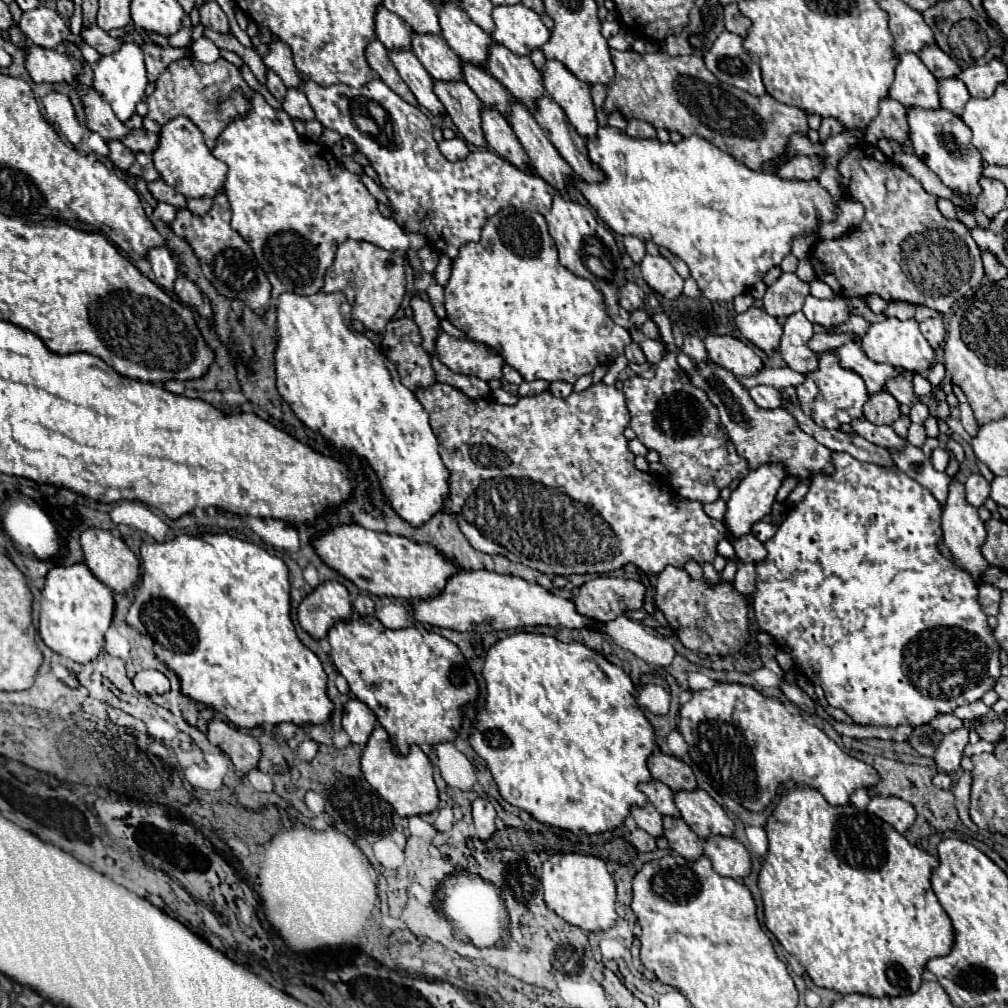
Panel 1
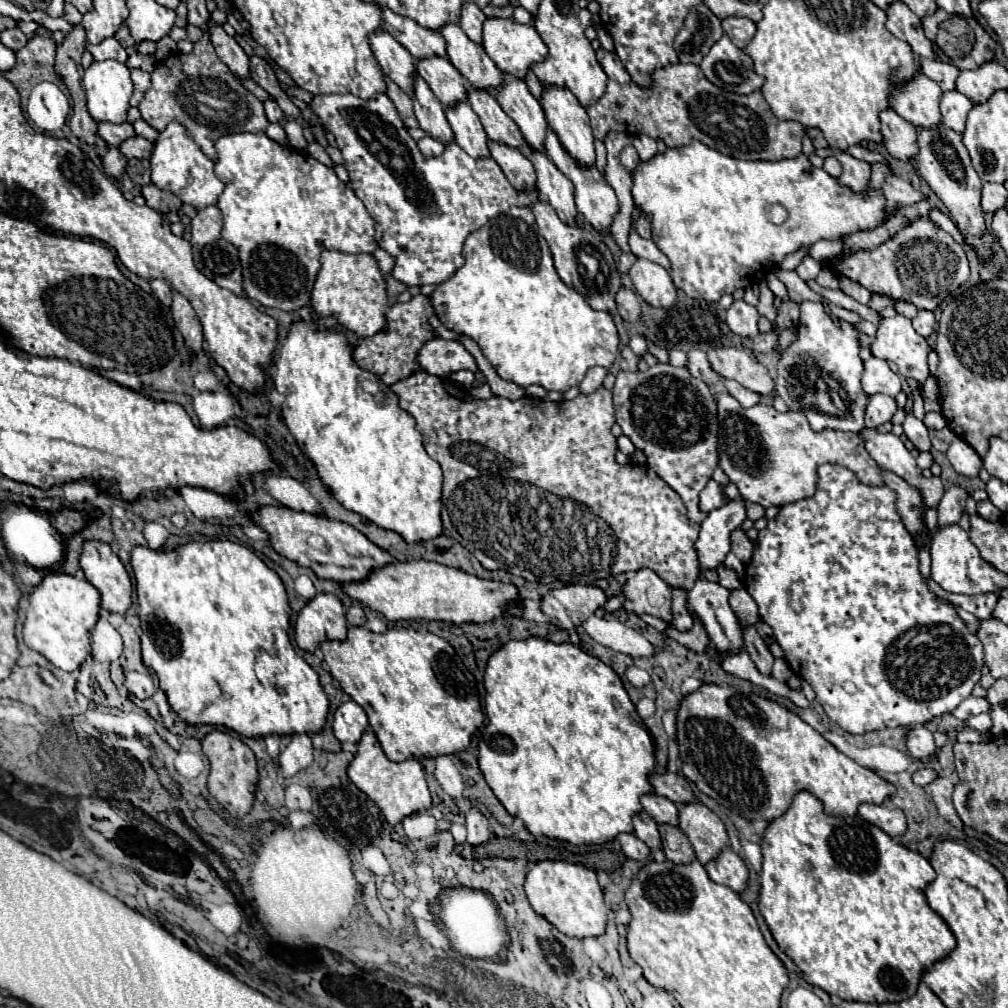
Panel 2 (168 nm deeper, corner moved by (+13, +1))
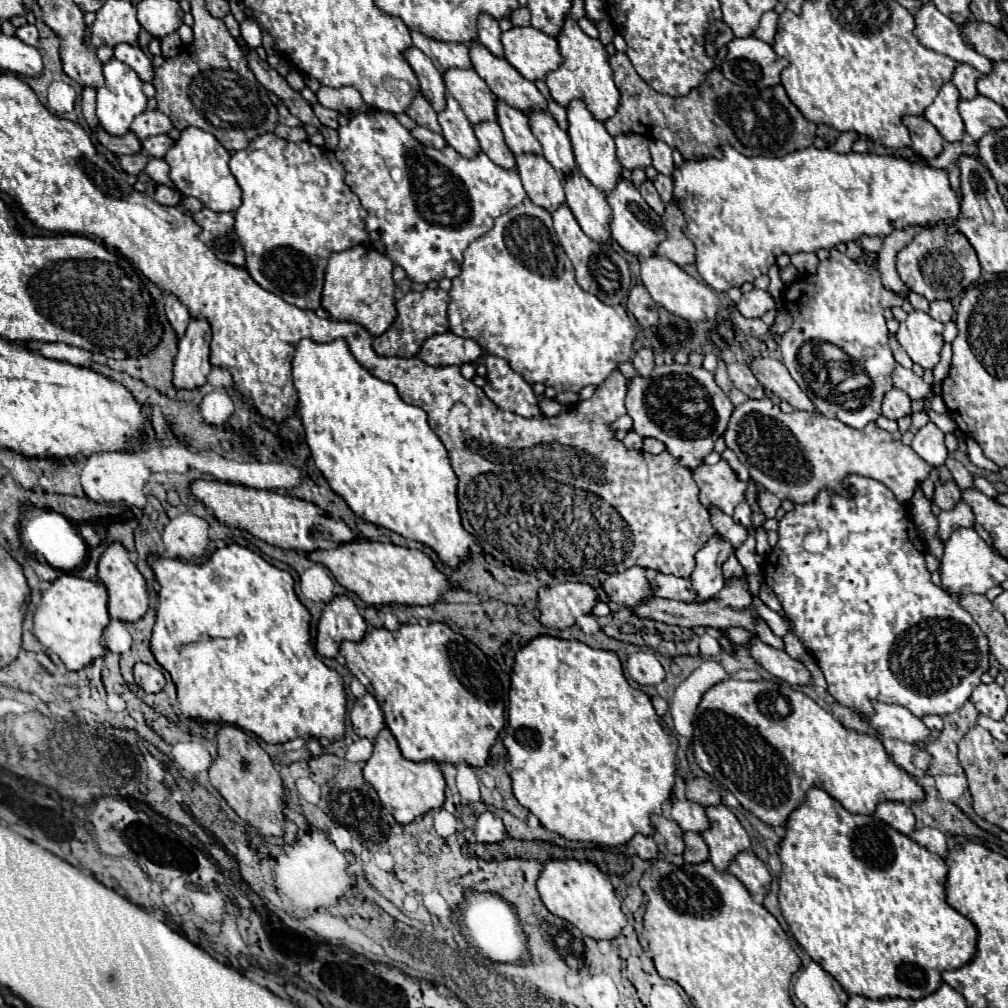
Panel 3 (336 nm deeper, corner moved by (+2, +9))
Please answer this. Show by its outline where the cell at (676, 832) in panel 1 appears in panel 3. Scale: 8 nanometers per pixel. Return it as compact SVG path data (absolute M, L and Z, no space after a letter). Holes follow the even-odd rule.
M685 833L685 851L683 851L683 859L687 863L701 863L709 859L709 847L705 845L703 837L699 833Z

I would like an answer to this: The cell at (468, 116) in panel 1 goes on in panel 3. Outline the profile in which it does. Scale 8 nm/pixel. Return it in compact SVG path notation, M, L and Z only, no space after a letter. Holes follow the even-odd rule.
M481 121L477 125L473 125L473 131L479 139L479 147L481 151L487 153L487 157L507 169L517 169L515 167L515 155L511 153L511 149L505 145L501 127L497 121Z

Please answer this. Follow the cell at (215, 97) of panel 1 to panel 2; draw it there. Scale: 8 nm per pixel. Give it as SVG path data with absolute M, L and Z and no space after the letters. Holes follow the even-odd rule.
M204 29L204 35L200 37L200 41L194 43L192 53L188 55L176 53L164 59L150 73L150 77L152 77L152 85L144 95L142 103L138 105L142 119L156 131L162 131L166 129L168 123L178 121L192 133L194 141L212 161L216 161L214 141L218 137L224 137L230 133L266 131L268 123L266 123L262 101L254 99L248 93L248 89L240 83L240 79L236 79L230 73L230 69L218 59L212 47L208 29ZM204 113L220 113L220 115L204 115Z

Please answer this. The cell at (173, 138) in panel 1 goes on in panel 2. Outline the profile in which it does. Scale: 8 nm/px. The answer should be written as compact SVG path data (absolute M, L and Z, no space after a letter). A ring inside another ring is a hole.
M170 123L160 133L158 141L154 143L150 167L152 167L152 183L158 189L174 193L182 203L188 203L196 209L204 209L206 205L216 205L222 189L226 187L214 173L214 161L208 159L202 153L202 149L198 149L188 129L178 123Z

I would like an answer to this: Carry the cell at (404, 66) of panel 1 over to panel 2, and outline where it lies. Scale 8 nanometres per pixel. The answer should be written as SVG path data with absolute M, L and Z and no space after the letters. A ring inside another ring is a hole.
M416 77L416 87L414 87L414 113L420 123L420 129L434 137L436 141L442 141L444 145L450 145L454 141L454 133L446 121L444 107L442 103L434 97L430 87L422 77Z

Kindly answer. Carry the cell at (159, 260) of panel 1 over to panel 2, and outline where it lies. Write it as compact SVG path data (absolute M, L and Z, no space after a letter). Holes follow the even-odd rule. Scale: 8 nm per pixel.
M154 279L154 281L150 281L150 287L152 287L154 295L160 299L160 303L162 303L166 309L170 309L170 305L172 305L172 301L170 301L172 289L168 287L168 283L166 283L166 281L160 281L160 279Z

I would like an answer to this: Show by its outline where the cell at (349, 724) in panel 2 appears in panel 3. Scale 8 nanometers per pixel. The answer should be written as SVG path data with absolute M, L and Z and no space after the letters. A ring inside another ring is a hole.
M365 693L361 699L355 701L349 717L351 717L355 733L369 741L375 741L377 733L385 727L383 711L371 693Z

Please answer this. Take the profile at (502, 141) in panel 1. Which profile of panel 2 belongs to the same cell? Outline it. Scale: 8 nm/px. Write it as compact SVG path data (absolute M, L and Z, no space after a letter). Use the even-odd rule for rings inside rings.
M496 141L488 143L492 159L500 165L504 171L506 179L518 189L518 191L536 191L536 181L534 181L534 165L530 165L530 159L522 155L522 151L512 149L508 145L500 145Z

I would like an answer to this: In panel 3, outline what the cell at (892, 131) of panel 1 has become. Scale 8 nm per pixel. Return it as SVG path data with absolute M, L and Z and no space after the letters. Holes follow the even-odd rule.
M907 115L903 117L903 125L911 133L911 149L921 155L923 159L937 157L943 149L943 137L939 131L921 115Z

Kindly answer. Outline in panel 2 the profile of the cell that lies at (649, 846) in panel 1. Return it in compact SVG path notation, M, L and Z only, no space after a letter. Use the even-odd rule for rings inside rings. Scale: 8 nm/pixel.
M620 833L620 835L618 835L618 841L620 841L622 851L624 851L624 855L626 855L628 859L634 859L634 861L644 861L644 859L648 859L650 849L648 849L648 845L646 845L644 841L640 841L636 835L632 835L632 833Z

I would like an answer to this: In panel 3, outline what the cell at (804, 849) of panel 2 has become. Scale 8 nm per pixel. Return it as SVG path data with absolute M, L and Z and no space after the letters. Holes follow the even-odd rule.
M809 789L805 795L805 801L789 815L785 823L785 837L779 847L779 859L781 859L781 875L779 875L779 903L781 903L781 913L797 939L797 943L809 953L817 965L821 965L831 977L839 981L839 985L847 993L863 995L869 999L883 999L883 997L901 997L901 999L923 999L931 995L939 985L941 985L941 973L947 969L959 969L961 965L969 963L975 953L975 943L977 943L977 929L975 925L963 917L959 911L955 911L951 905L945 901L945 875L947 875L947 865L945 861L937 855L927 851L925 847L917 845L911 837L895 831L887 823L879 821L873 815L855 815L849 813L847 809L841 807L839 801L835 801L829 793L823 789Z

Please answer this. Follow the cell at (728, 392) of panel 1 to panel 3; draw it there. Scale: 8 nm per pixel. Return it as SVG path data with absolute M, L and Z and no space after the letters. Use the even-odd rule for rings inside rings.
M747 399L735 407L731 421L725 431L725 445L739 457L739 461L749 469L751 479L763 489L771 491L779 499L789 499L793 503L809 503L817 497L817 493L825 487L841 489L841 481L847 473L857 473L863 477L871 477L887 485L901 503L907 503L915 491L915 487L927 479L931 473L931 465L923 461L911 447L901 441L893 441L891 433L879 429L875 423L869 423L865 429L849 429L837 419L827 419L821 413L813 411L791 411L783 413L779 405L771 399Z

